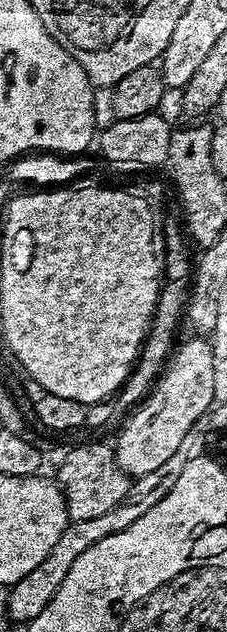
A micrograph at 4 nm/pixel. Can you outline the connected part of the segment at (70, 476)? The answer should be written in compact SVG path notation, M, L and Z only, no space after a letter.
M89 443L73 448L62 461L55 477L65 496L72 522L105 515L128 498L126 496L133 484L129 474L119 467L116 450L105 443Z

